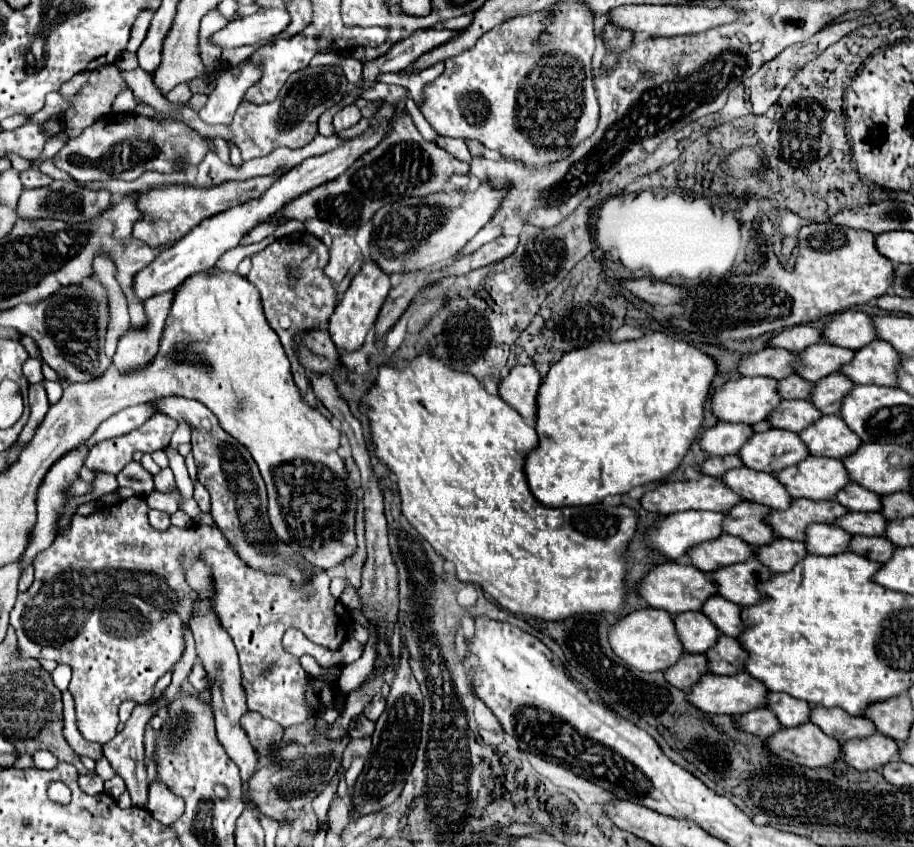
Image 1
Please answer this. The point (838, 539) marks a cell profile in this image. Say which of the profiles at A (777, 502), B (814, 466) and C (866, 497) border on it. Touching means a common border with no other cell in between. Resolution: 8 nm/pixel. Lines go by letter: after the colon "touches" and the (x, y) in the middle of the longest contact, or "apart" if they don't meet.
A: apart
B: apart
C: apart

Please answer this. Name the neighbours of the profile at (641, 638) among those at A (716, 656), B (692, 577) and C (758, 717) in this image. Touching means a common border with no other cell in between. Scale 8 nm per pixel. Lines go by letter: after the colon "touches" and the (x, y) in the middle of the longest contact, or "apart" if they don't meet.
A: apart
B: touches (659, 608)
C: apart

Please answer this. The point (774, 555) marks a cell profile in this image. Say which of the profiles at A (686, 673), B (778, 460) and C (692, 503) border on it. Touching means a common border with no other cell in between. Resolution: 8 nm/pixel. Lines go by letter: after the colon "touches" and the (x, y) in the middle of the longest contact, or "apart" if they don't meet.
A: apart
B: apart
C: apart

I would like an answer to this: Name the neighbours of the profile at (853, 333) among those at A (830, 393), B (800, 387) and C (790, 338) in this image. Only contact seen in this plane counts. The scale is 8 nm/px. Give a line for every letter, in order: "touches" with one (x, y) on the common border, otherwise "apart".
A: apart
B: apart
C: touches (822, 333)

